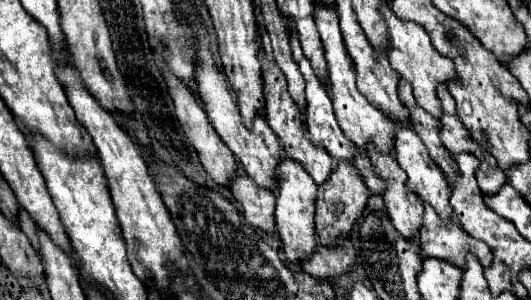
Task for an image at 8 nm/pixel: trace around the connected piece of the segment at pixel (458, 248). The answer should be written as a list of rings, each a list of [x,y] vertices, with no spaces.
[[[425,204],[419,246],[423,248],[425,256],[445,260],[461,270],[465,268],[465,256],[469,252],[473,252],[485,268],[493,264],[493,254],[489,246],[469,236],[463,228],[453,224],[453,220],[441,220],[429,204]]]

